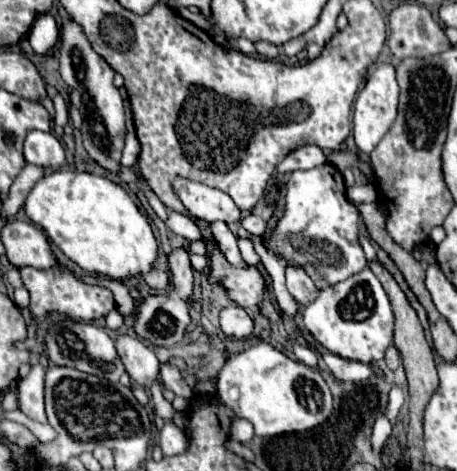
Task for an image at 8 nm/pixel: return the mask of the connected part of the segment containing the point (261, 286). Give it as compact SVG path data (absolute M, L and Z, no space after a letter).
M206 240L206 248L208 248L208 258L210 258L210 268L206 274L208 282L222 286L228 298L242 308L258 306L266 290L264 278L258 272L258 268L256 266L244 266L244 268L232 266L218 248L212 248L212 240Z

